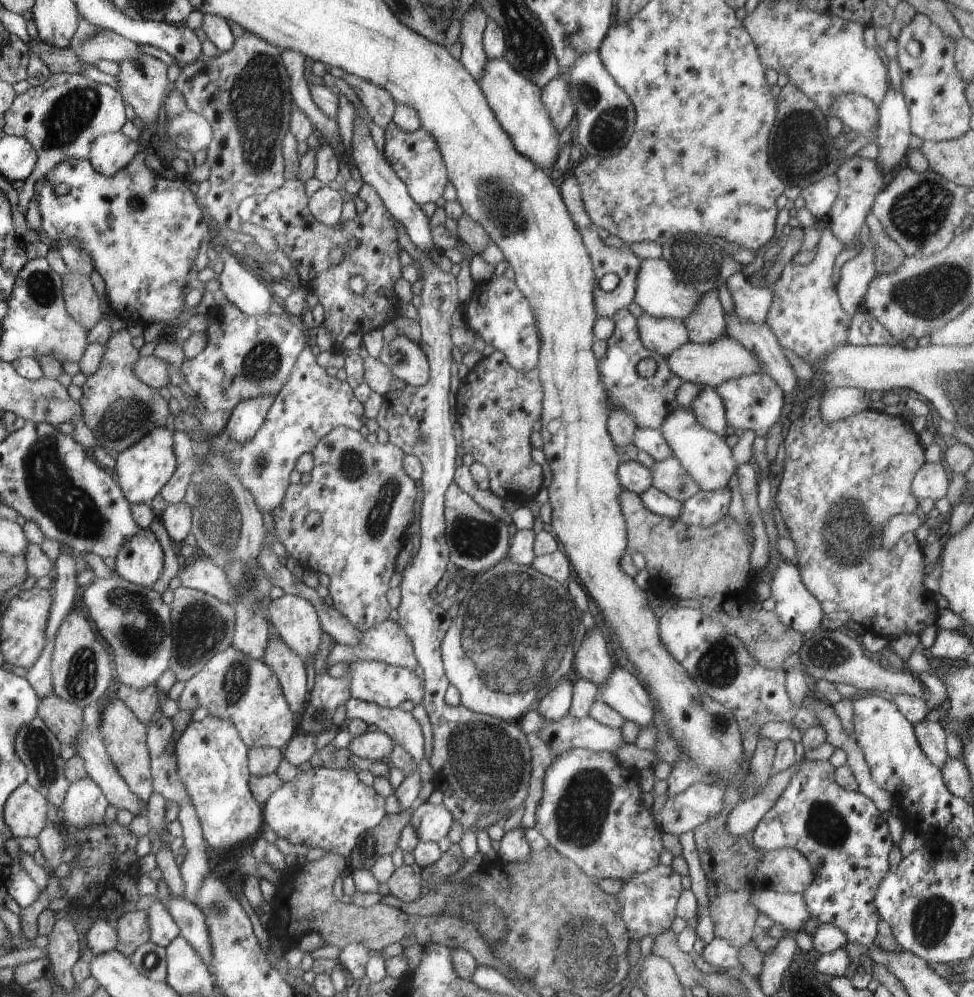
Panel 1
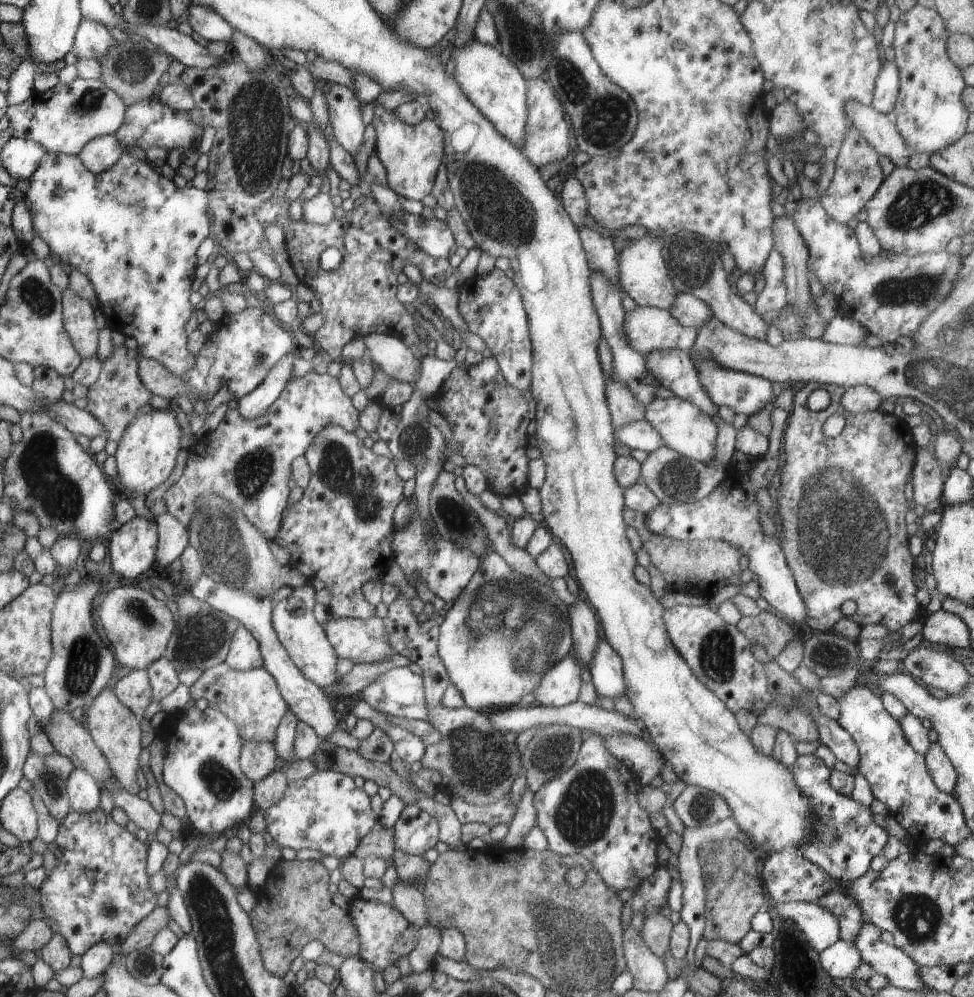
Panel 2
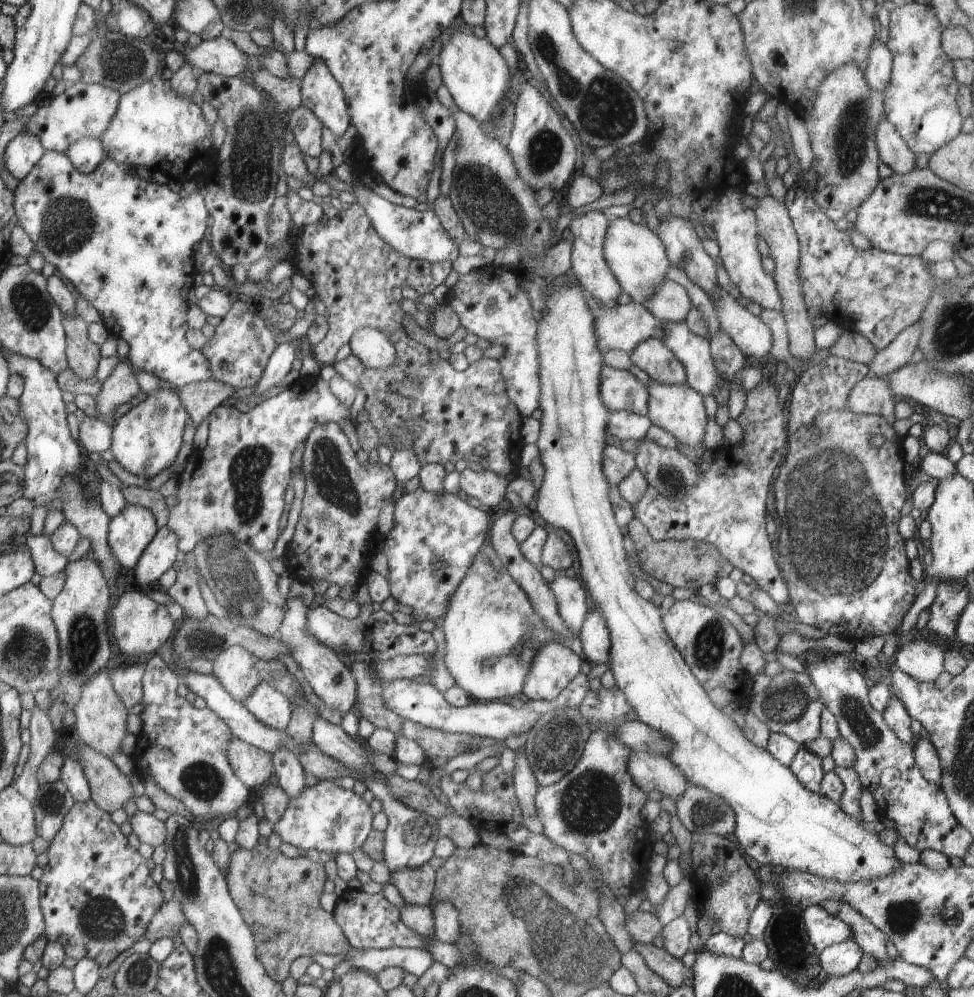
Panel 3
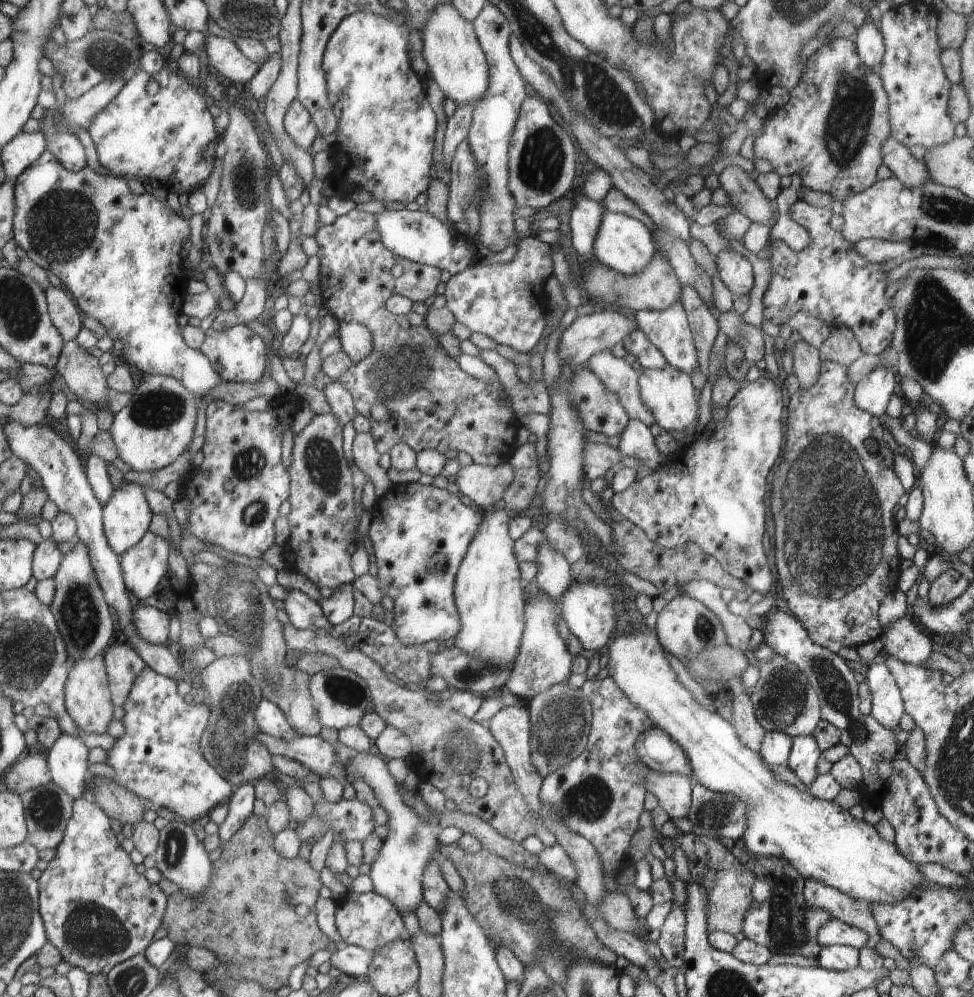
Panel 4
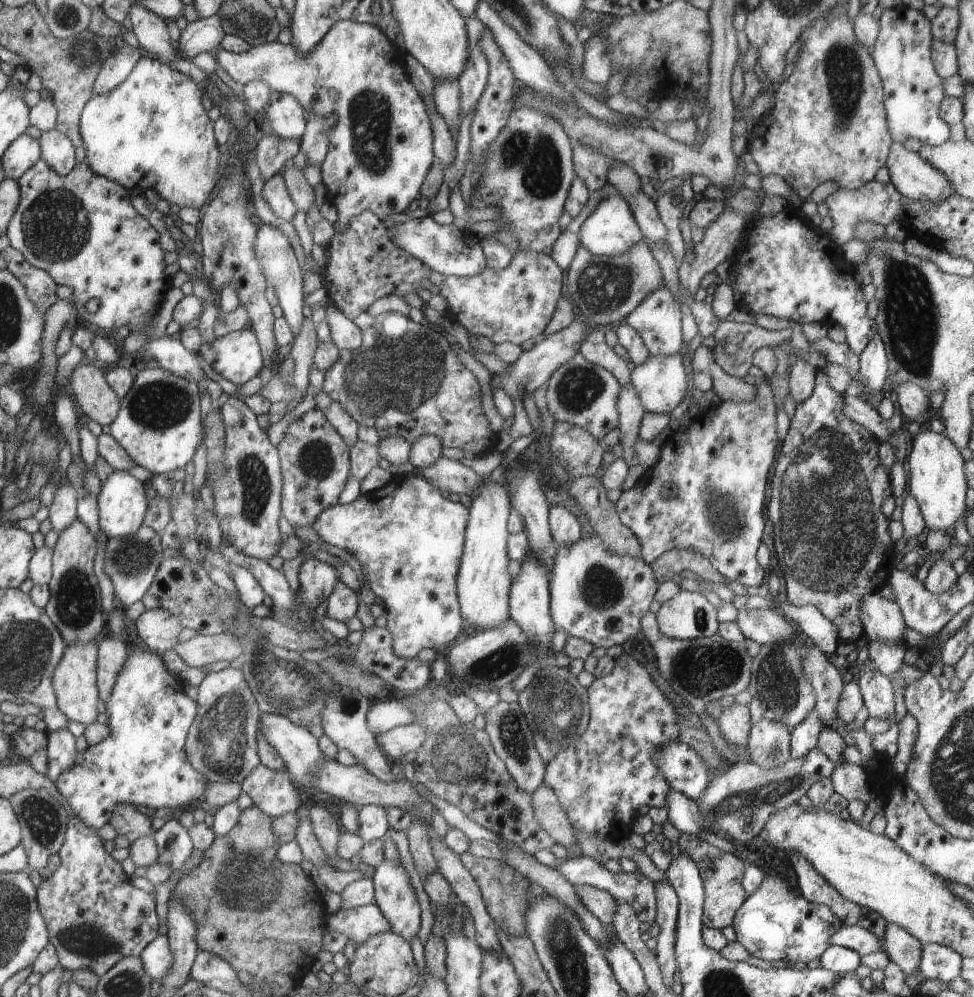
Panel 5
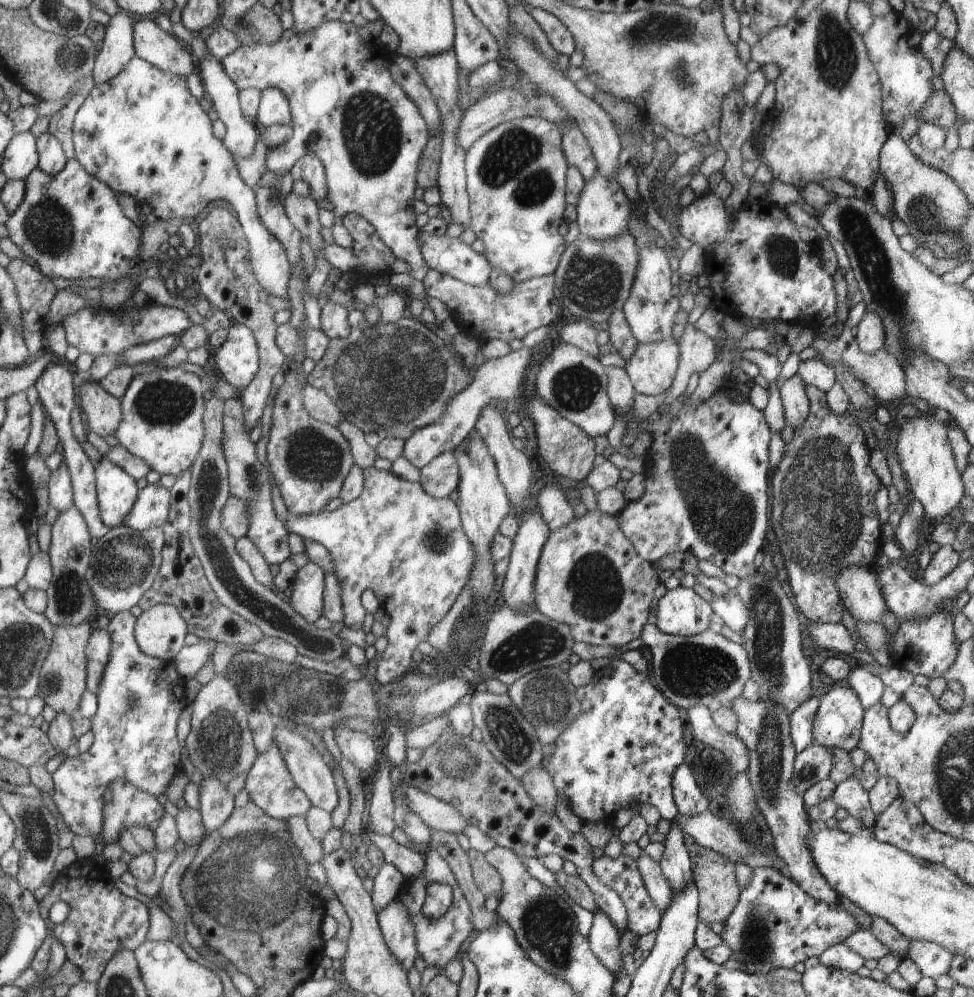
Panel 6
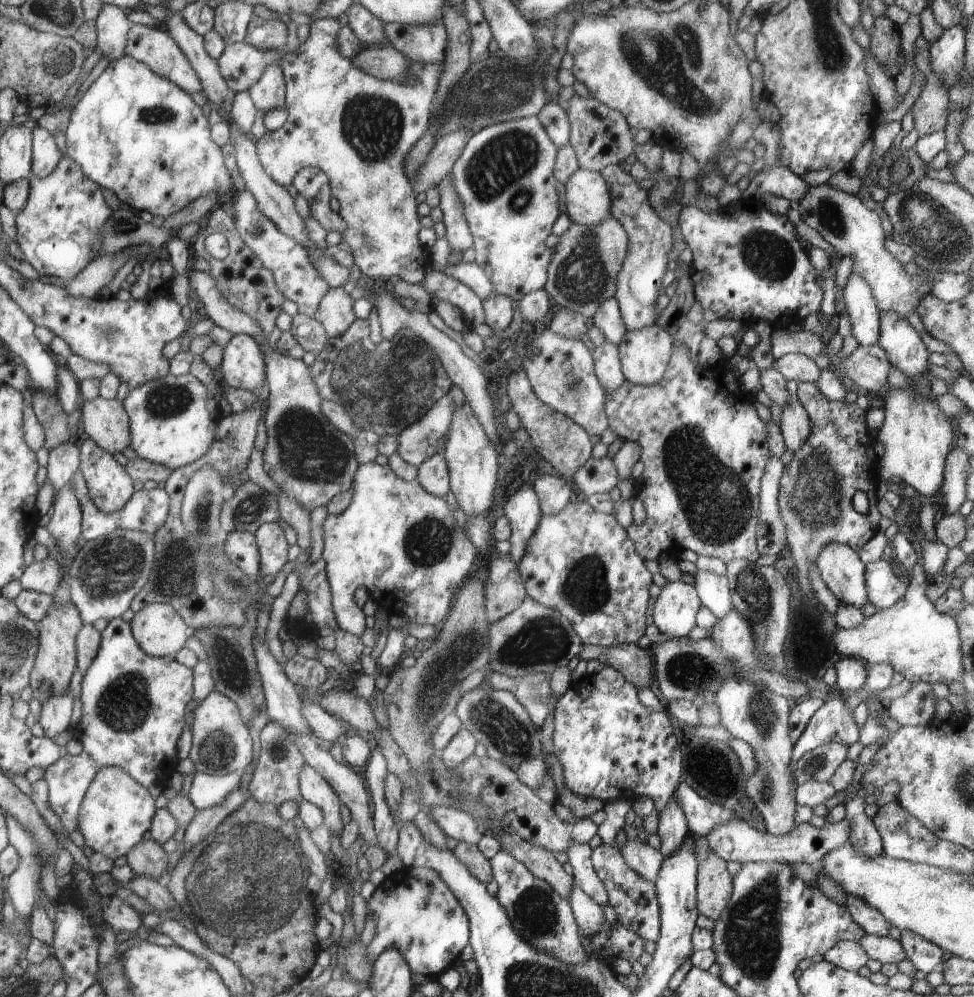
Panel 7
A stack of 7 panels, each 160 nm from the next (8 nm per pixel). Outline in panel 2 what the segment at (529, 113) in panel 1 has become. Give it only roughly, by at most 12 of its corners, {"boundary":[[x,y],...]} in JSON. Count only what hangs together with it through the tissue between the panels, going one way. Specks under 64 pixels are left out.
{"boundary":[[455,47],[454,78],[502,136],[526,142],[528,84],[496,47]]}

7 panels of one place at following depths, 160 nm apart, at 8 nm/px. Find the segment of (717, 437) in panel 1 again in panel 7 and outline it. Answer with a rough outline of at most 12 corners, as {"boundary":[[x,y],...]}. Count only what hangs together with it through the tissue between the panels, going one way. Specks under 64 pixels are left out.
{"boundary":[[658,324],[618,344],[625,380],[653,385],[675,345]]}

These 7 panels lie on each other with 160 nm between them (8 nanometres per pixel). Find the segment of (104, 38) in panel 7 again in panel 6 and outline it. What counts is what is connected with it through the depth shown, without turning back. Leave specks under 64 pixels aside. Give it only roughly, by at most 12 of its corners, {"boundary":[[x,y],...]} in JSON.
{"boundary":[[110,17],[93,68],[112,80],[136,56],[135,17]]}

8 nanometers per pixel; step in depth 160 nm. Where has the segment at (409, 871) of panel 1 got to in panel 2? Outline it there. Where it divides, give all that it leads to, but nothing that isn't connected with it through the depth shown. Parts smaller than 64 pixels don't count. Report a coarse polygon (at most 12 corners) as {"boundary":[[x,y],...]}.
{"boundary":[[397,879],[393,908],[410,925],[428,925],[424,894]]}

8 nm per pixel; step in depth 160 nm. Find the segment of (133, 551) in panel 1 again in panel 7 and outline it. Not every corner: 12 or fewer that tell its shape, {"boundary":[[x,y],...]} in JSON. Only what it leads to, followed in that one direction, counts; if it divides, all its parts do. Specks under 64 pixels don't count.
{"boundary":[[92,439],[79,447],[79,472],[105,513],[126,509],[134,478]]}

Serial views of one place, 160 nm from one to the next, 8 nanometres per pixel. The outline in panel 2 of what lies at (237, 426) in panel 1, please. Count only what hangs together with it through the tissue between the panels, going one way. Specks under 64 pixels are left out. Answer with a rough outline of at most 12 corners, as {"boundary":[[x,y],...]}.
{"boundary":[[296,357],[282,358],[253,393],[238,399],[242,418],[258,418],[290,381]]}

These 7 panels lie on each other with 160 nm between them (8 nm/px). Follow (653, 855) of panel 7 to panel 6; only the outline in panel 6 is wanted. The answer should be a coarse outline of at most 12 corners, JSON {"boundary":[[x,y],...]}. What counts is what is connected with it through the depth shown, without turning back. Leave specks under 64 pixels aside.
{"boundary":[[644,852],[635,863],[650,898],[663,912],[673,888],[660,863]]}

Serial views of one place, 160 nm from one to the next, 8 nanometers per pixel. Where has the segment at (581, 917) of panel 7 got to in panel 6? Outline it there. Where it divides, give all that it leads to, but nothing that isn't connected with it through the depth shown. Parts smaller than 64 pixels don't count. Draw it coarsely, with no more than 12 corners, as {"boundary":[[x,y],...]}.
{"boundary":[[592,913],[587,939],[617,978],[624,969],[622,934],[606,913]]}

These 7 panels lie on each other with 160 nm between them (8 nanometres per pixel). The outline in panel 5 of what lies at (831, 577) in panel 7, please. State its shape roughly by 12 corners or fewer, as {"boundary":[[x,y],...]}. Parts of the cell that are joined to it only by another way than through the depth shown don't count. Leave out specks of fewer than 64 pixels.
{"boundary":[[879,592],[860,606],[869,642],[905,645],[900,606]]}

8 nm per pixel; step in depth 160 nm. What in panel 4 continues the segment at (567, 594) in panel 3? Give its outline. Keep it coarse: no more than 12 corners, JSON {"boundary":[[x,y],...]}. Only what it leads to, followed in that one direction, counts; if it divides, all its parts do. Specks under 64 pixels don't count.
{"boundary":[[544,541],[535,580],[557,604],[574,586],[571,564]]}

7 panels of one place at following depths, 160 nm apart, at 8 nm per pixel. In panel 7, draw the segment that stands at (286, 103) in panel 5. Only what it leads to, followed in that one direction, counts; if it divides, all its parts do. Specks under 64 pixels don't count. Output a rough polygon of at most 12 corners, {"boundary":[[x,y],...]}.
{"boundary":[[274,63],[248,90],[258,110],[286,105],[284,73]]}

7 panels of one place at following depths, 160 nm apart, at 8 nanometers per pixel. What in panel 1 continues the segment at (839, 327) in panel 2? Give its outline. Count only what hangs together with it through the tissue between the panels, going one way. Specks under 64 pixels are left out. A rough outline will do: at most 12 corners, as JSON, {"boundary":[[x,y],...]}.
{"boundary":[[872,314],[852,316],[848,343],[900,344]]}

